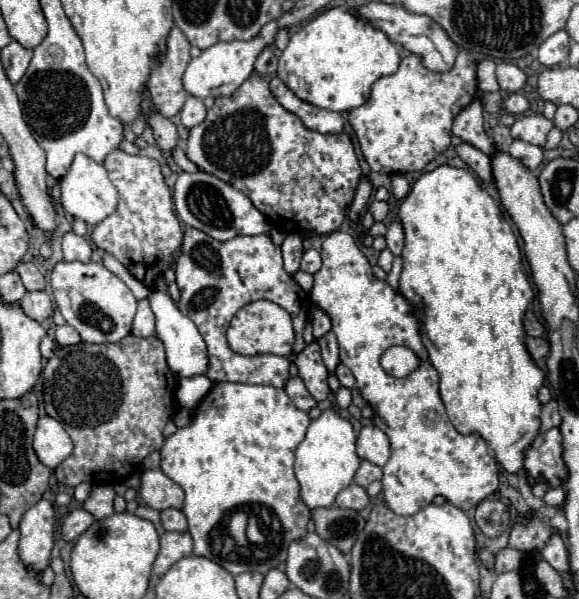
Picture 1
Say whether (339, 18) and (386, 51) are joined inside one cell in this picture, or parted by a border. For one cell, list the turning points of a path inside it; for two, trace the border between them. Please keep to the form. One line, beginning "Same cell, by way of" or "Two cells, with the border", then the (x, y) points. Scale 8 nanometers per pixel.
Same cell, by way of (358, 32), (379, 49)

